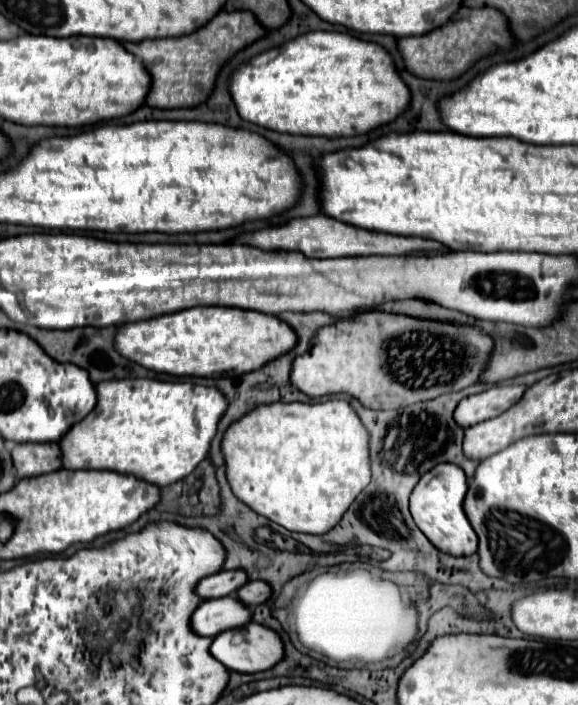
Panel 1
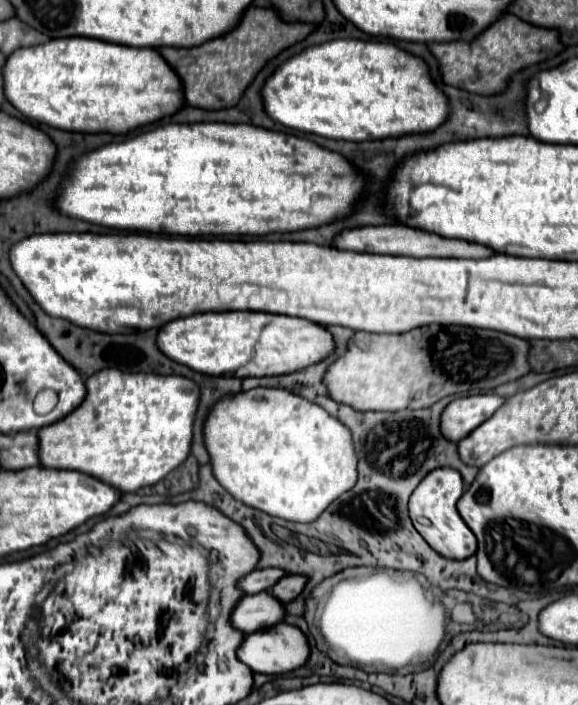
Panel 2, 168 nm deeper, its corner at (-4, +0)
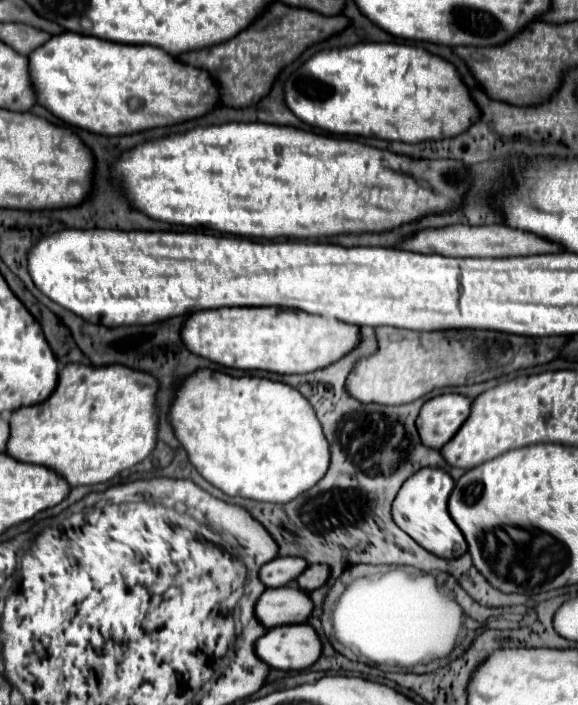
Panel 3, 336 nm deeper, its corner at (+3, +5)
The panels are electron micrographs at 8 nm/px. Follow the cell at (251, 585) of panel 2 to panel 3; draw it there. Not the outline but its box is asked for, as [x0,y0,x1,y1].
[260,556,308,588]

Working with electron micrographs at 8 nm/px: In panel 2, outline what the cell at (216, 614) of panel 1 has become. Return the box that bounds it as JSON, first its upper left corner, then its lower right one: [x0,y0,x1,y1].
[229,591,283,635]

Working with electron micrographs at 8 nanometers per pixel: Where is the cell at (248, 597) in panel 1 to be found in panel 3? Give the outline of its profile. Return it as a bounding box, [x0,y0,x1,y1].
[296,564,330,592]

